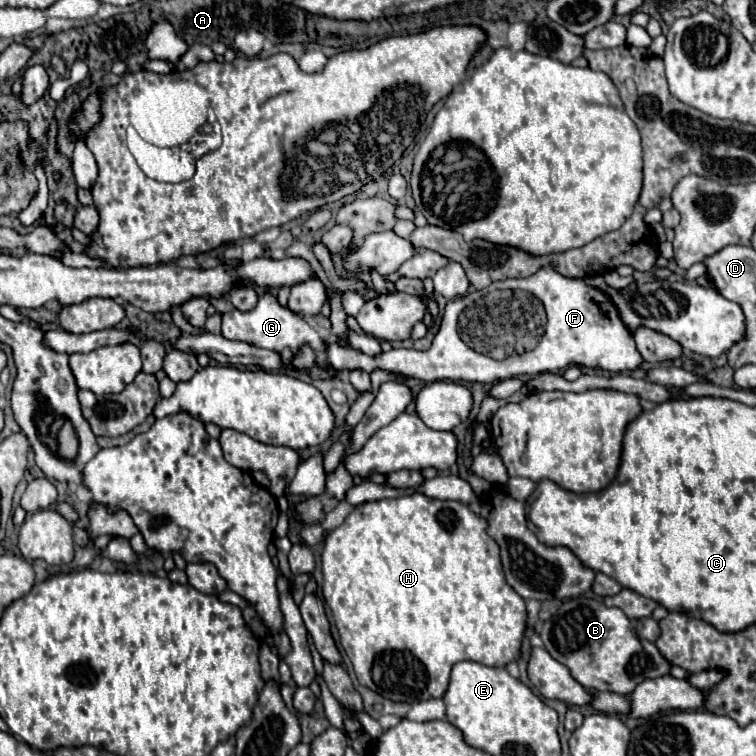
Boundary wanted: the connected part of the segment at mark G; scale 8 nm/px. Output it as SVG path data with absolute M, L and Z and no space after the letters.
M270 292L260 296L258 306L250 312L240 312L240 310L226 312L222 316L222 336L228 338L228 340L242 340L242 342L248 342L252 346L268 348L268 350L274 350L274 352L282 352L284 348L292 348L296 352L302 344L310 344L312 350L318 354L320 366L326 366L324 340L310 328L306 318L294 314L290 308L282 308Z

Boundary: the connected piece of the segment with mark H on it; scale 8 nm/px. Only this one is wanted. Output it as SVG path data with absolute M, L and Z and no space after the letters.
M424 494L400 496L394 500L366 502L358 508L354 508L342 526L328 532L328 536L324 540L324 550L322 550L322 572L324 572L322 594L334 614L342 648L346 650L346 654L354 666L358 682L388 700L412 704L416 700L442 698L448 688L450 670L456 662L474 660L484 666L506 666L510 662L516 662L522 654L520 648L522 648L522 638L524 638L526 618L528 618L524 598L518 596L516 592L512 592L512 586L504 580L500 550L498 550L496 540L488 534L488 522L482 516L474 514L466 504L448 504L446 506L444 502L430 500Z

